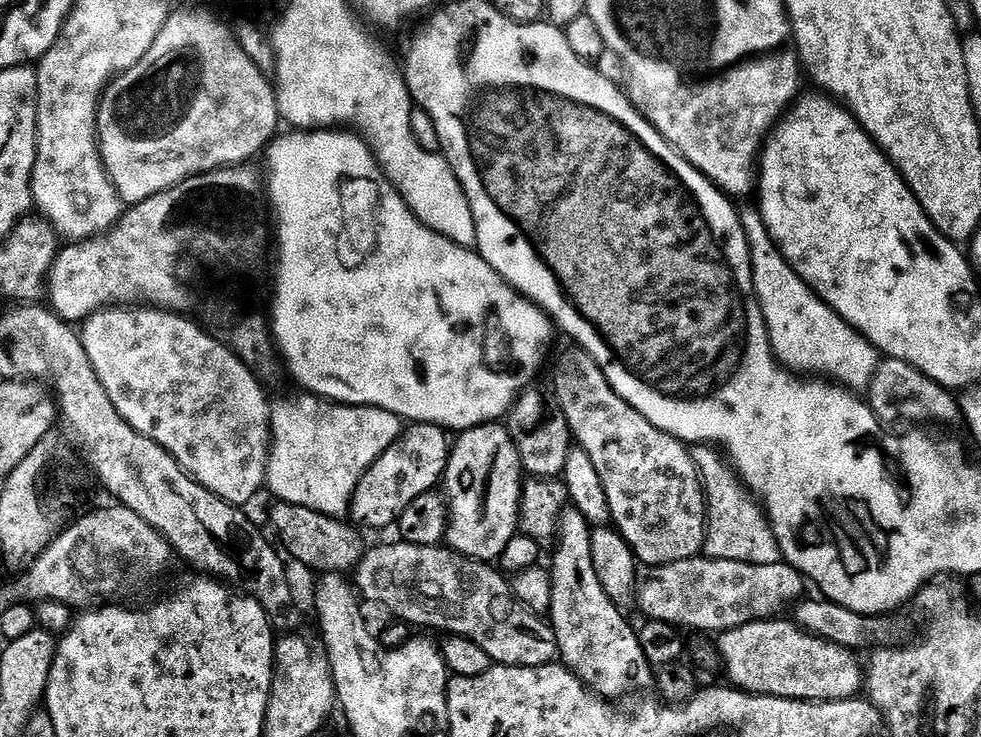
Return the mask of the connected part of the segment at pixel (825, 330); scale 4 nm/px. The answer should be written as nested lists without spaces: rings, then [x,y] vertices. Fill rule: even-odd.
[[[753,243],[752,249],[752,286],[760,309],[764,315],[764,325],[772,339],[772,350],[783,367],[797,374],[815,374],[820,378],[834,378],[835,383],[849,390],[864,390],[871,384],[876,367],[880,365],[881,353],[873,348],[861,332],[856,332],[827,304],[809,288],[803,278],[788,267],[779,251],[767,252],[762,245]]]

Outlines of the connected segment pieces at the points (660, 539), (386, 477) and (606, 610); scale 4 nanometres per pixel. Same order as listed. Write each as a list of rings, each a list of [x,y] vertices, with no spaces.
[[[568,346],[564,353],[556,360],[556,369],[552,372],[552,384],[556,387],[554,396],[562,405],[564,417],[568,420],[568,429],[572,431],[573,441],[584,452],[589,455],[590,462],[594,464],[597,470],[598,478],[601,480],[602,490],[605,491],[606,502],[609,503],[609,512],[612,515],[611,523],[617,532],[630,547],[632,552],[641,565],[659,566],[662,564],[673,564],[675,560],[690,560],[697,555],[702,548],[702,537],[706,532],[706,508],[705,498],[702,493],[702,485],[700,483],[700,473],[696,471],[696,462],[691,451],[687,452],[685,445],[676,437],[671,436],[668,432],[658,430],[658,426],[654,426],[642,415],[638,410],[634,410],[634,406],[626,403],[621,396],[615,392],[610,386],[610,382],[606,382],[606,374],[602,374],[602,370],[598,366],[598,362],[594,362],[594,358],[590,358],[590,354],[586,354],[583,348],[579,346]]]
[[[412,424],[401,431],[400,437],[384,451],[381,456],[364,471],[355,492],[352,494],[350,516],[353,521],[361,520],[372,528],[384,528],[401,519],[405,508],[410,507],[415,500],[433,491],[432,487],[439,485],[448,469],[448,454],[450,451],[449,433],[436,424]]]
[[[568,506],[560,513],[556,552],[549,567],[551,606],[548,618],[556,624],[562,660],[589,688],[605,698],[620,698],[654,680],[654,668],[640,645],[637,629],[628,625],[596,577],[592,565],[592,528],[579,509]]]

